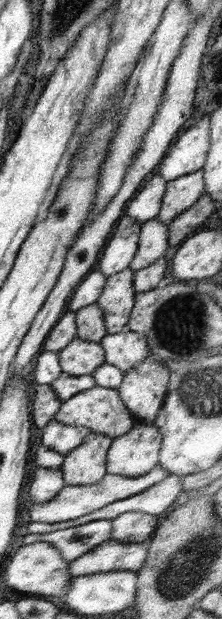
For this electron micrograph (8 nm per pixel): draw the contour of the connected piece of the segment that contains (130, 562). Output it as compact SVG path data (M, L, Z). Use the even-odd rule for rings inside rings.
M110 539L68 563L68 569L72 577L118 570L137 572L144 566L146 557L145 543L122 543Z

